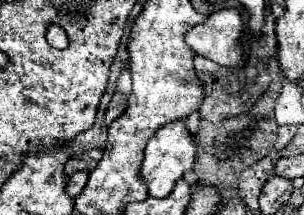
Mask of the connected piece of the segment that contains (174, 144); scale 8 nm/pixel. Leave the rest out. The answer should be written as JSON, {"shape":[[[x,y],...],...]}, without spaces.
{"shape":[[[174,120],[170,124],[164,124],[150,140],[144,150],[144,164],[142,164],[142,178],[148,184],[150,196],[164,198],[172,192],[178,178],[182,178],[188,170],[194,168],[194,160],[198,154],[198,140],[188,130],[186,120]]]}

